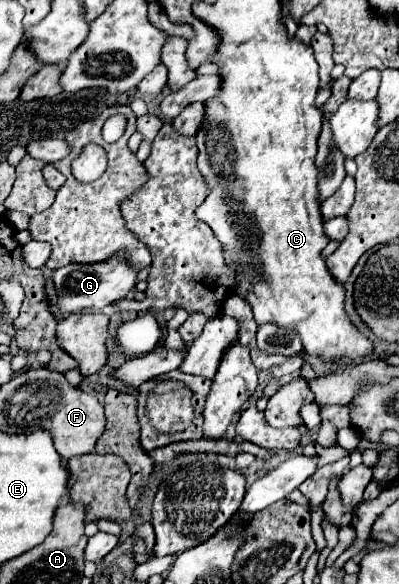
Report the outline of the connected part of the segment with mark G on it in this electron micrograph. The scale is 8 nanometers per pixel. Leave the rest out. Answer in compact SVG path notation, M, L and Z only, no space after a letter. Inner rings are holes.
M122 257L110 259L110 263L64 265L52 273L54 287L60 295L56 305L62 315L70 315L70 313L78 313L78 311L100 311L106 305L124 299L128 295L128 291L134 289L136 275L138 275L138 271L130 271L130 267L126 267L126 261Z

